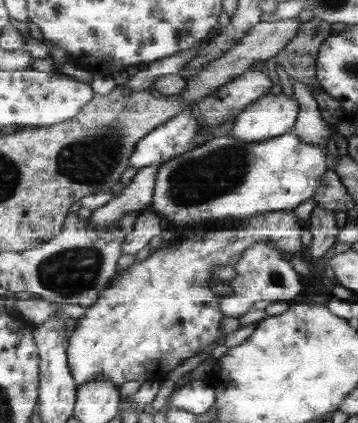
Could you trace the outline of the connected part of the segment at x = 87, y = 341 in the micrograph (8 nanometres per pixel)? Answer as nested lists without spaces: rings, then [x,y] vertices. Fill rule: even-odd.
[[[292,211],[286,212],[271,212],[262,213],[255,217],[247,217],[243,221],[229,221],[227,228],[216,227],[216,229],[208,232],[196,232],[185,234],[181,236],[176,242],[175,246],[163,245],[157,250],[152,250],[149,255],[149,259],[142,262],[134,262],[127,270],[118,272],[118,275],[114,277],[112,281],[112,286],[105,291],[100,293],[99,299],[90,307],[86,309],[85,314],[83,314],[75,326],[73,333],[68,339],[68,358],[70,359],[71,370],[74,371],[75,380],[77,380],[79,386],[86,385],[89,382],[95,382],[97,380],[105,380],[109,382],[114,382],[115,386],[121,387],[123,383],[127,381],[157,381],[162,382],[169,371],[173,371],[175,367],[183,364],[183,361],[189,359],[193,356],[197,356],[197,353],[211,345],[214,341],[217,341],[217,337],[221,335],[221,330],[219,330],[219,325],[221,325],[221,319],[225,316],[222,312],[221,296],[217,293],[213,293],[211,289],[207,288],[207,282],[214,282],[216,279],[211,276],[211,267],[213,266],[224,266],[224,265],[235,265],[242,258],[247,248],[250,248],[253,244],[269,244],[279,251],[282,251],[286,256],[293,253],[298,253],[303,249],[301,244],[301,228],[305,225],[297,224],[297,217]]]

